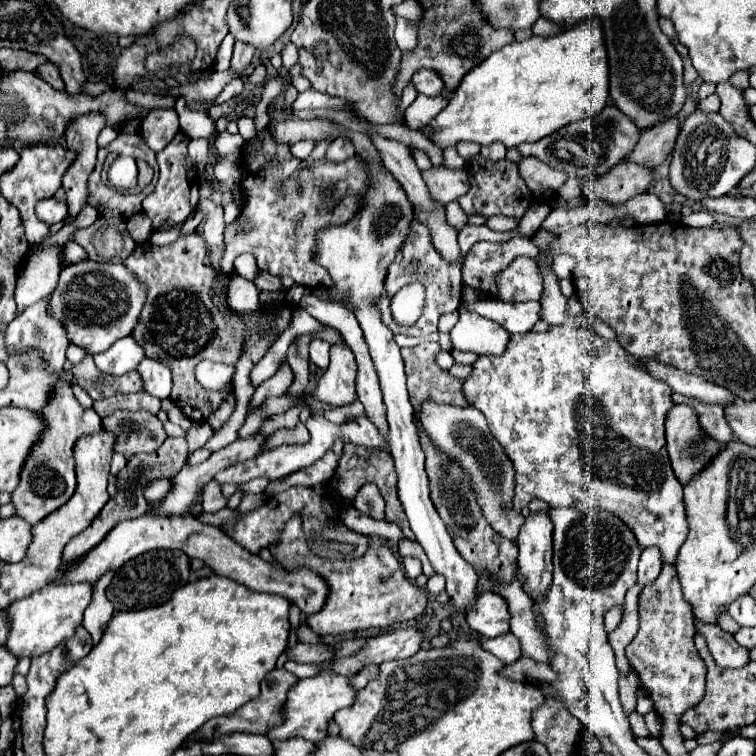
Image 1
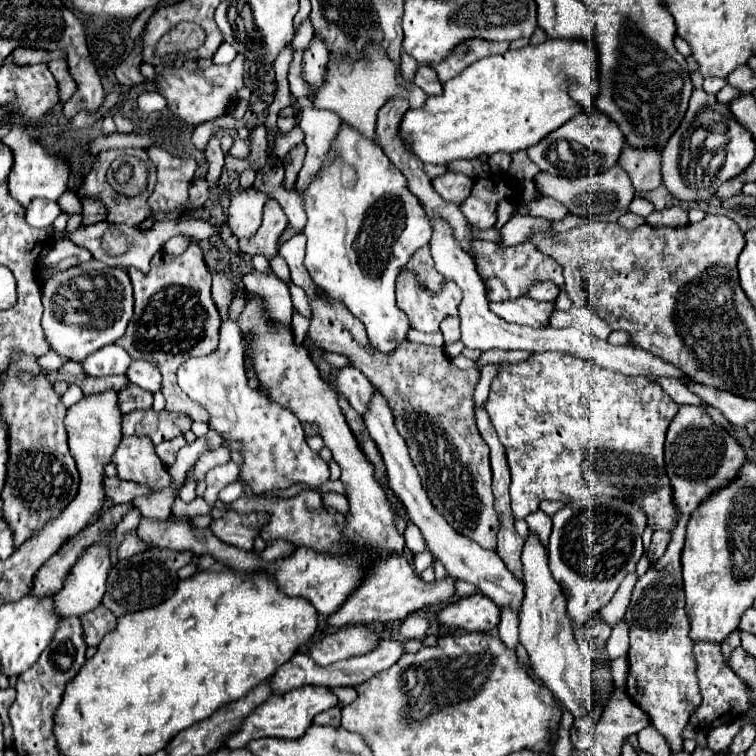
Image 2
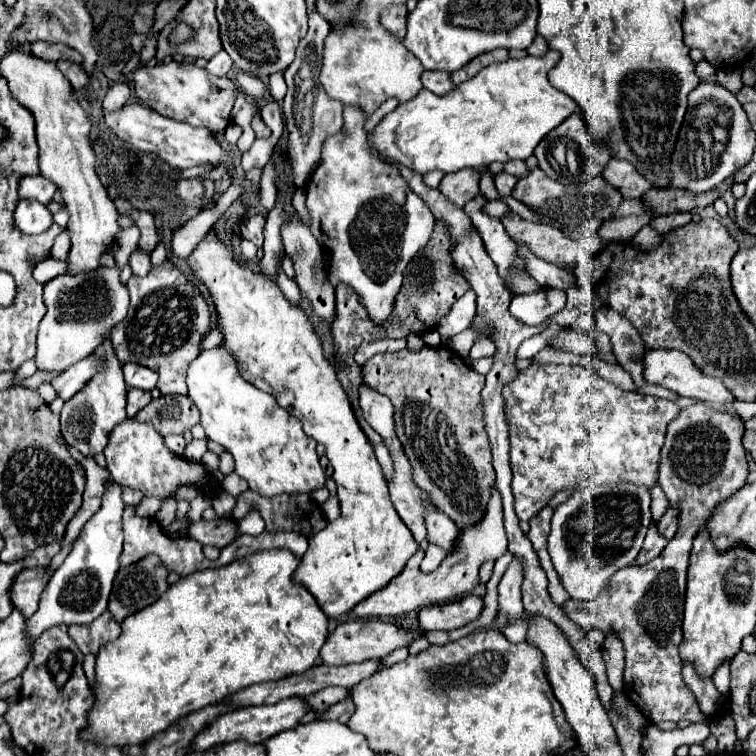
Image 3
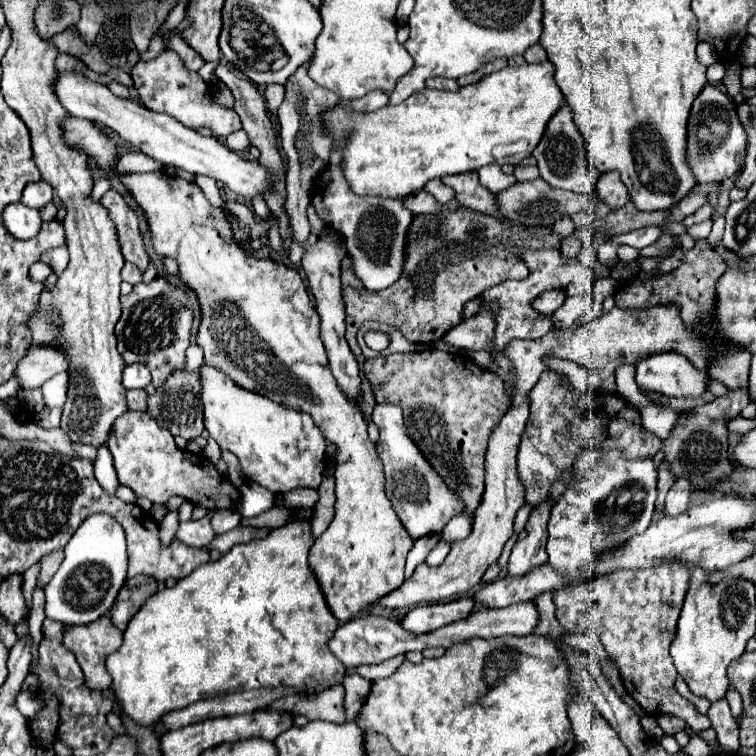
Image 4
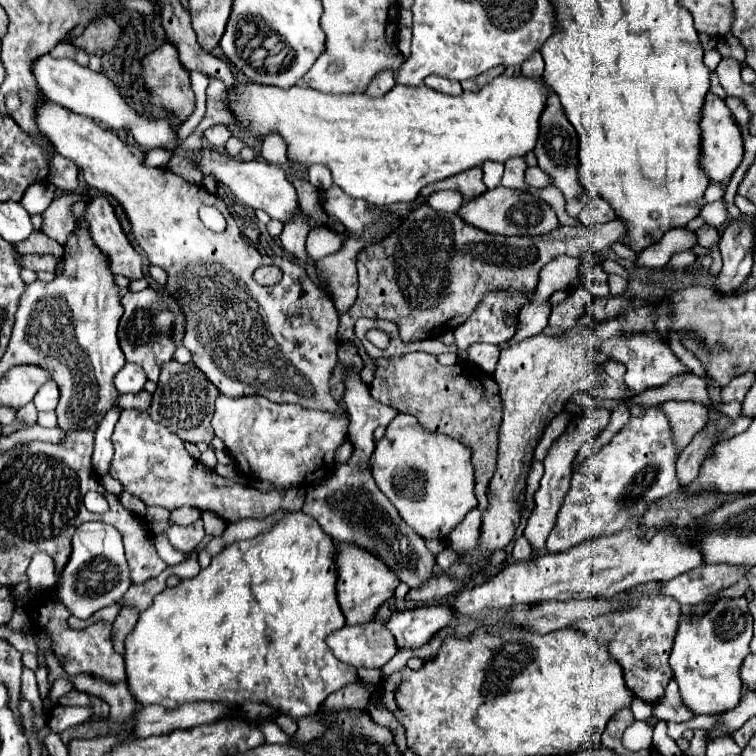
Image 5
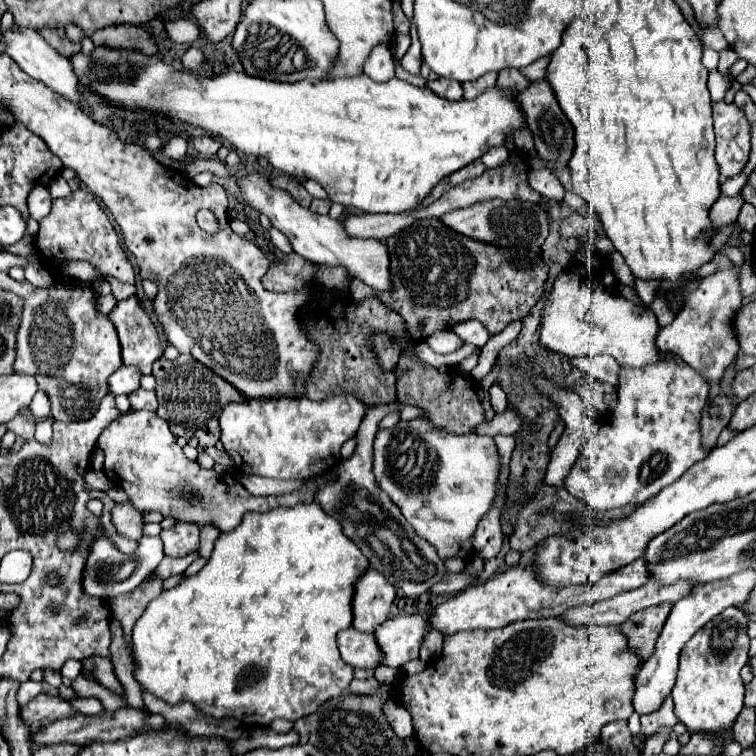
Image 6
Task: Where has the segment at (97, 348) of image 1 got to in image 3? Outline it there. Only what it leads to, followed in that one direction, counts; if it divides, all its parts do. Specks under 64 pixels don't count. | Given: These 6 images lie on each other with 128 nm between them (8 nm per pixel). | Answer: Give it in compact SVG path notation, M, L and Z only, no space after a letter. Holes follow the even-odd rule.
M96 268L92 272L62 274L52 278L44 286L44 304L46 304L46 316L40 322L36 364L40 370L66 370L74 362L80 362L82 358L92 354L104 340L110 338L110 330L120 320L126 318L130 298L128 298L128 288L118 278L118 268Z

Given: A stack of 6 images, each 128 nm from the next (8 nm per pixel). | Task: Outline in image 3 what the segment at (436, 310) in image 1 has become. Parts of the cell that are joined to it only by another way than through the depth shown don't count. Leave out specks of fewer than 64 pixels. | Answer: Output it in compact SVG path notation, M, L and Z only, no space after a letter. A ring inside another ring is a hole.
M468 290L462 298L458 298L448 314L444 314L438 324L436 324L436 330L442 334L442 336L454 336L458 332L462 332L464 328L468 328L468 324L472 322L476 314L476 294L472 290Z

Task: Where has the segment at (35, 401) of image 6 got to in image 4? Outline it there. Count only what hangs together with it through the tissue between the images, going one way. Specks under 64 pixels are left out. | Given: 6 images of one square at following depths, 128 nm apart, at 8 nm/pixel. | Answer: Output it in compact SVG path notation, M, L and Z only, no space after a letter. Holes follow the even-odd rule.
M60 372L52 376L48 382L42 386L44 402L48 406L64 406L66 400L66 390L68 390L68 372Z

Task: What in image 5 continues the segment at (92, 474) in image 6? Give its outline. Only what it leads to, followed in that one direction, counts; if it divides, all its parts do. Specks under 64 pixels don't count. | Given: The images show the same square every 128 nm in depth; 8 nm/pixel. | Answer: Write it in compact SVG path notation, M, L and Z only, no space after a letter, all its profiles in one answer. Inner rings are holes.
M100 476L100 484L104 484L106 492L110 492L110 494L120 496L124 492L124 486L116 478L112 478L112 476Z

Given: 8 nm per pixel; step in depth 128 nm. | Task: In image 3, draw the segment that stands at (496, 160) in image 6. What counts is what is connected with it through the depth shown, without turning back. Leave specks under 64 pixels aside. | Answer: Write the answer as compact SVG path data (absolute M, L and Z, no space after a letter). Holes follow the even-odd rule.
M502 172L502 174L496 174L496 176L494 176L494 182L496 182L496 190L498 190L498 194L500 194L502 198L506 198L506 196L512 194L512 188L516 186L518 178L508 176L506 172Z

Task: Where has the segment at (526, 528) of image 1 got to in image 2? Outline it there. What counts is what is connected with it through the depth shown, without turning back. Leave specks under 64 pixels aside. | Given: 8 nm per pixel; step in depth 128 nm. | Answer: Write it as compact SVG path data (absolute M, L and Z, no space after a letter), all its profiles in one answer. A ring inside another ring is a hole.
M528 532L526 536L522 568L526 598L520 612L520 644L526 648L536 676L560 698L574 718L582 718L598 707L592 704L592 684L598 684L598 663L588 662L590 638L586 636L588 640L578 641L572 628L568 628L568 616L564 618L564 594L550 574L548 550L536 532Z

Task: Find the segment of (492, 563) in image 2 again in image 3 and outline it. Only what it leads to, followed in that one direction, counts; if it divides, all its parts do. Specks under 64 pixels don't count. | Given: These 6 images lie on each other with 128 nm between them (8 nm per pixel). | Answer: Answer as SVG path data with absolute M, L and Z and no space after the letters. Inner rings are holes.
M428 504L428 508L424 508L424 524L428 530L426 540L430 544L444 548L446 554L456 550L460 528L456 524L452 524L452 520L448 520L448 516L444 516L444 512L440 512L438 508Z

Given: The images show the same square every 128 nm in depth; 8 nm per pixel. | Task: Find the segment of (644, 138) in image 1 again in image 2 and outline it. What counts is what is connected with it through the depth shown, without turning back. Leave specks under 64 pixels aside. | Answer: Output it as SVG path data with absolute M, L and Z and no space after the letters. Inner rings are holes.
M626 146L618 164L630 174L636 192L650 192L662 184L662 148Z

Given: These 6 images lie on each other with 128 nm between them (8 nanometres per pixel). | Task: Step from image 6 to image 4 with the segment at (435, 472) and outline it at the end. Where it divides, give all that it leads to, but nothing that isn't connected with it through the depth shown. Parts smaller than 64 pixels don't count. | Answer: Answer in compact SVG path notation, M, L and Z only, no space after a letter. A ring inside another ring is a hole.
M376 404L372 412L372 422L380 430L376 450L384 464L386 496L390 498L392 508L398 514L400 522L414 540L428 534L440 534L442 528L448 524L448 520L460 514L462 508L460 500L456 500L456 494L448 490L444 480L440 480L432 472L432 468L428 468L428 462L424 460L424 456L420 456L420 450L416 448L416 444L412 444L410 436L406 434L402 410L396 404Z

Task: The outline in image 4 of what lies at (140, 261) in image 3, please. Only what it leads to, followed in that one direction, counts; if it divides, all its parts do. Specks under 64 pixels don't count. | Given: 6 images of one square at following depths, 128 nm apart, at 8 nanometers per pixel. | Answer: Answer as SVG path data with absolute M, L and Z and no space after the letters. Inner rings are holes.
M126 261L121 270L121 278L123 281L130 282L134 286L134 284L142 282L142 270L133 263Z

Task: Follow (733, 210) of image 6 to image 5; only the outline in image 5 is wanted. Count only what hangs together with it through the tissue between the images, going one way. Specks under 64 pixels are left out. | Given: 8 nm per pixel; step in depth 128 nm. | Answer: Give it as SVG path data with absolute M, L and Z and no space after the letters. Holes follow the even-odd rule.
M722 200L712 202L712 204L710 204L710 224L718 228L720 224L726 222L726 218L728 218L728 212L726 212L724 202L722 202Z

